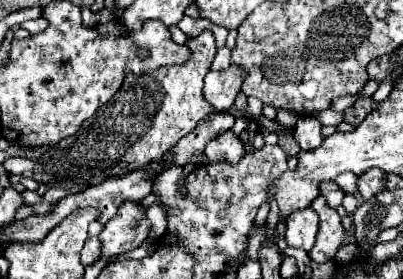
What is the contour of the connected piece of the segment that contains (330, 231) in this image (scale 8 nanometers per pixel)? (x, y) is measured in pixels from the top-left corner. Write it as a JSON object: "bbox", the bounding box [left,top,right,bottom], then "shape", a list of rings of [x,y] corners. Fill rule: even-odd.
{"bbox":[308,197,344,263],"shape":[[[316,197],[312,201],[312,209],[318,213],[320,217],[320,229],[316,235],[316,243],[310,249],[308,257],[316,263],[324,263],[334,259],[338,247],[344,241],[344,227],[340,223],[340,215],[336,213],[336,209],[330,209],[326,205],[326,201],[322,201],[322,197]]]}

